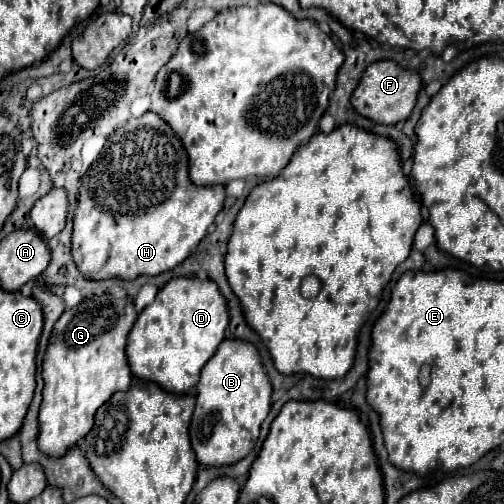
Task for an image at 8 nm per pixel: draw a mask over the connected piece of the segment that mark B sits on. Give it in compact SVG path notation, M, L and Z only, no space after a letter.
M224 340L218 346L218 352L208 360L208 364L202 368L200 382L196 386L198 390L198 408L194 410L192 424L190 424L190 442L196 452L196 458L200 464L206 466L226 466L242 460L254 446L260 434L260 424L266 420L272 404L272 386L264 372L262 358L258 350L246 342L246 340Z

